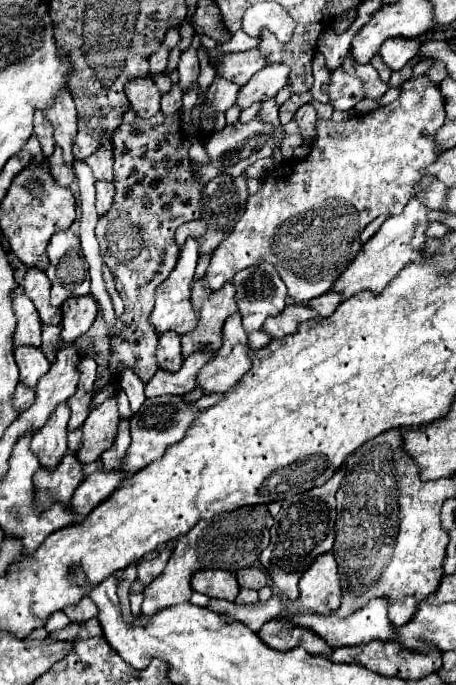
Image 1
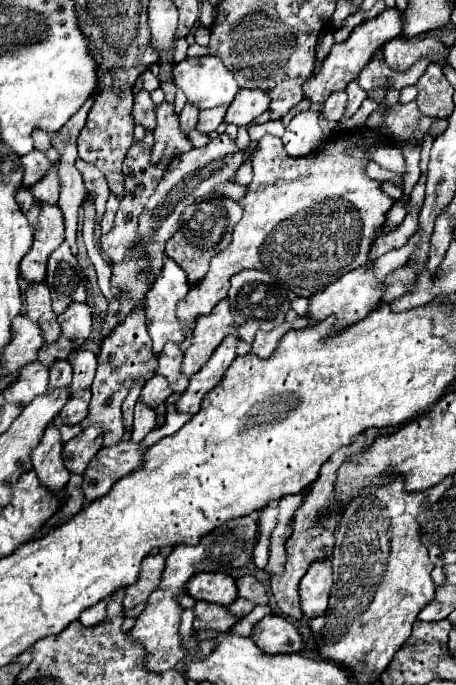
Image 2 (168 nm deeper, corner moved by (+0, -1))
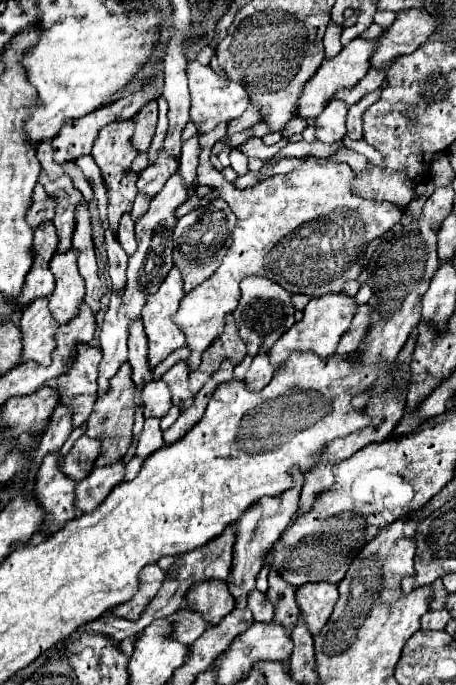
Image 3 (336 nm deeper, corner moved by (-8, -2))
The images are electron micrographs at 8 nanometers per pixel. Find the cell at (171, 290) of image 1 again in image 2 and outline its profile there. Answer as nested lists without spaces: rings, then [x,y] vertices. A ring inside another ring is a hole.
[[[165,258],[161,276],[153,282],[151,290],[145,294],[145,320],[147,320],[147,332],[153,340],[153,354],[161,354],[161,350],[167,342],[175,342],[175,344],[183,342],[185,336],[183,336],[183,328],[179,326],[179,320],[175,318],[175,306],[179,300],[185,298],[187,292],[189,292],[187,276],[171,258]]]

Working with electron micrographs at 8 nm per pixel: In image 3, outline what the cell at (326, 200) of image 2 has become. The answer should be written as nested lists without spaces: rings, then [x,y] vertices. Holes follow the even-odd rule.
[[[202,149],[197,167],[197,183],[211,185],[221,193],[237,217],[233,245],[227,249],[217,271],[181,299],[175,323],[185,331],[191,357],[189,369],[201,363],[201,353],[223,333],[225,315],[233,313],[239,301],[239,281],[245,275],[261,275],[279,283],[289,293],[321,297],[341,291],[349,279],[361,273],[361,257],[369,243],[393,229],[403,209],[393,203],[363,199],[351,189],[355,173],[347,163],[335,159],[303,159],[301,167],[287,175],[273,175],[255,187],[237,189],[209,161],[211,149]]]

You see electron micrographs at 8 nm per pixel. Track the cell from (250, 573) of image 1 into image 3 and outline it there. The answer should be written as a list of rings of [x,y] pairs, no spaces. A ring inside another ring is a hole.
[[[251,591],[249,595],[249,601],[247,601],[247,607],[253,611],[253,617],[255,621],[273,621],[273,615],[275,615],[275,607],[271,607],[271,601],[267,599],[265,593],[261,591]]]

